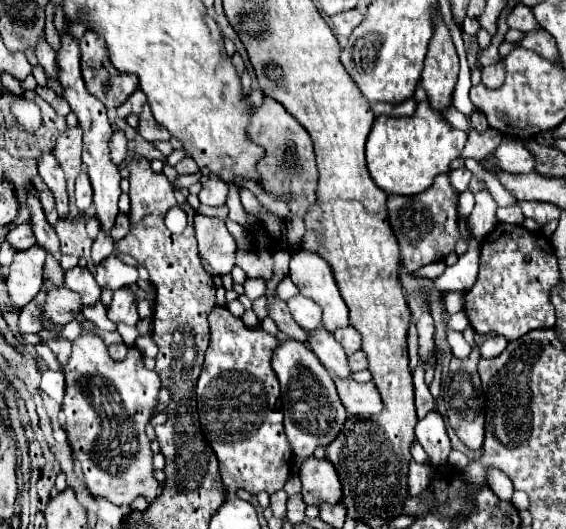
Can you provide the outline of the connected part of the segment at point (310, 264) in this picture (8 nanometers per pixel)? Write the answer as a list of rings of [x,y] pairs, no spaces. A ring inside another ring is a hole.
[[[294,253],[290,259],[290,279],[304,297],[310,297],[322,307],[324,329],[334,333],[336,329],[350,325],[348,307],[338,291],[334,273],[318,253]]]

